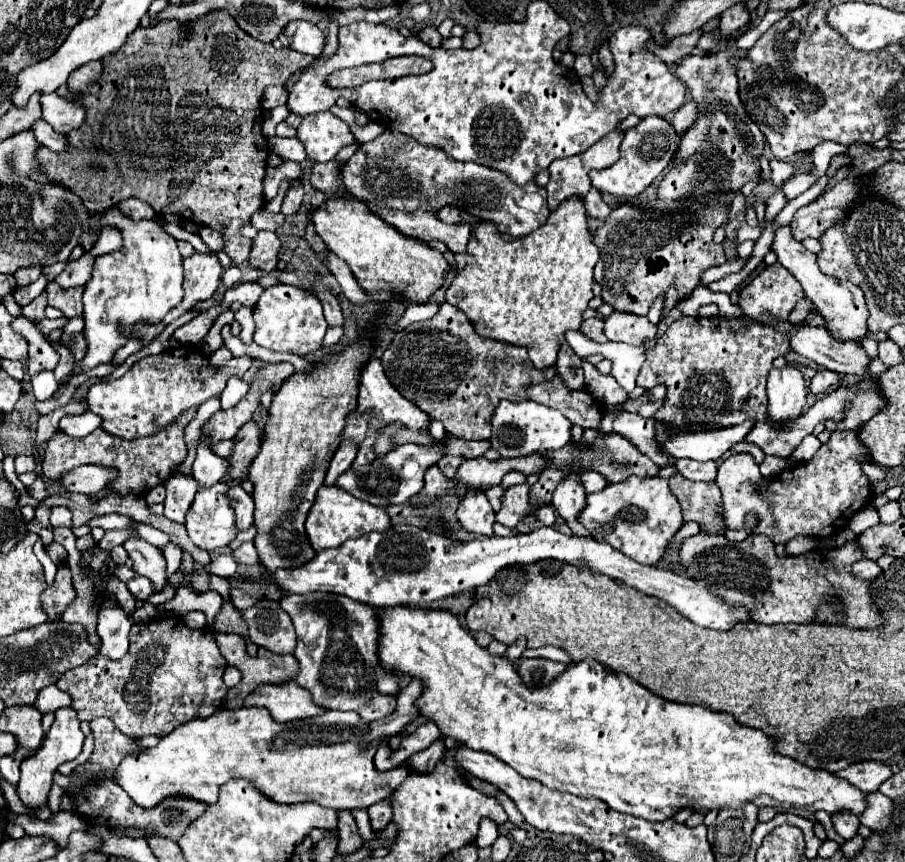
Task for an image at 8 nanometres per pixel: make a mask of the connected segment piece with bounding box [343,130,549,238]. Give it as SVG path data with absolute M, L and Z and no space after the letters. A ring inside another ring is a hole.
M385 130L375 140L361 144L345 164L343 172L345 188L357 196L357 200L367 200L379 208L395 210L415 210L419 204L423 206L423 202L433 208L451 204L481 220L495 222L501 232L515 238L533 232L537 226L545 224L549 216L546 188L539 188L535 182L519 188L499 170L475 162L457 162L439 148L423 146L393 130ZM369 172L375 172L375 176L369 178Z

